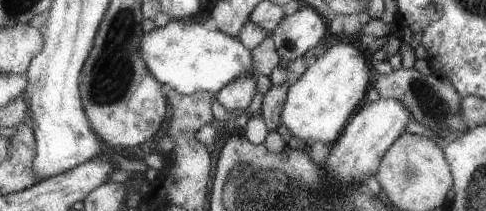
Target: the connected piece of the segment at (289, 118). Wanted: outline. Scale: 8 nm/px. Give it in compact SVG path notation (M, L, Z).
M334 43L328 51L324 49L324 55L310 61L300 79L288 87L280 125L286 125L292 137L306 143L334 143L342 135L342 129L346 129L348 117L360 105L368 81L370 69L364 55L350 43Z

